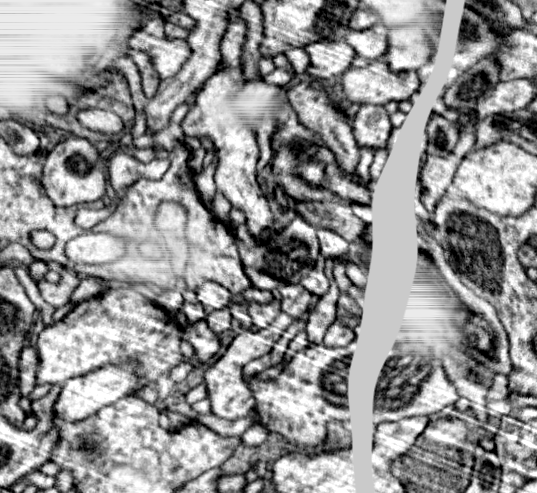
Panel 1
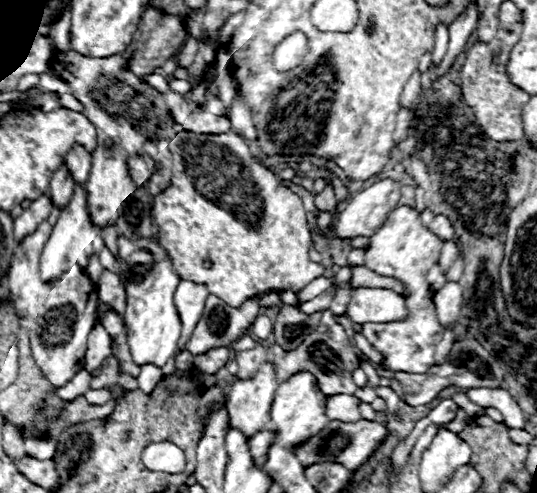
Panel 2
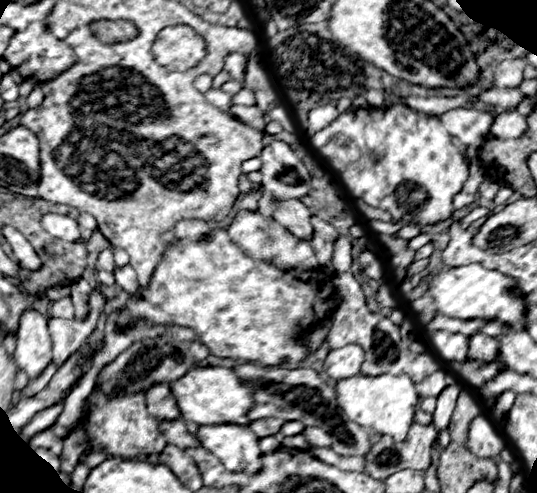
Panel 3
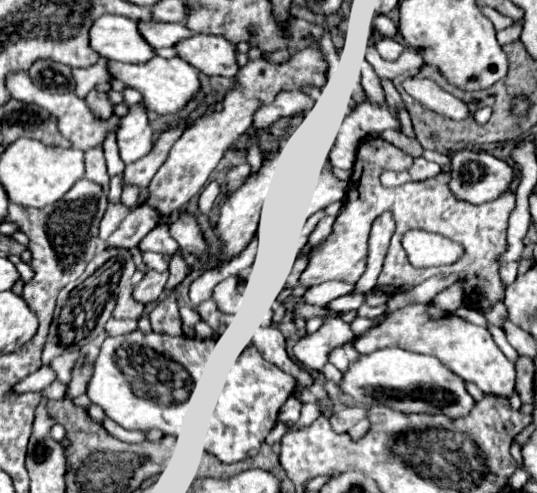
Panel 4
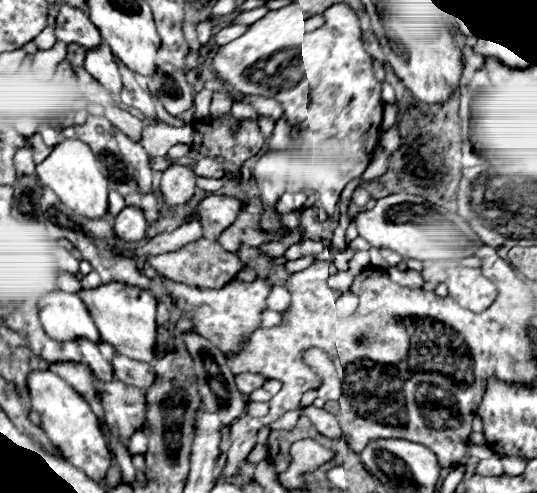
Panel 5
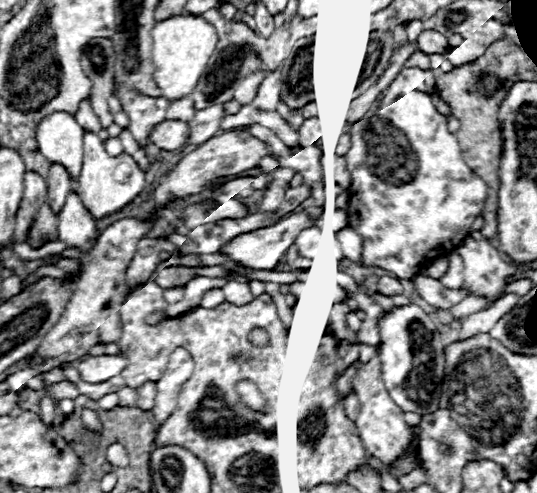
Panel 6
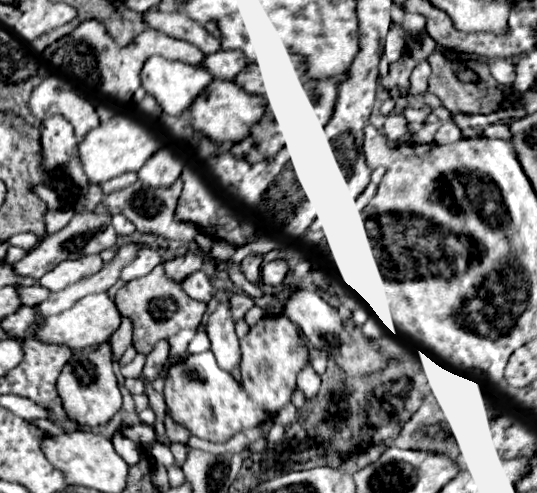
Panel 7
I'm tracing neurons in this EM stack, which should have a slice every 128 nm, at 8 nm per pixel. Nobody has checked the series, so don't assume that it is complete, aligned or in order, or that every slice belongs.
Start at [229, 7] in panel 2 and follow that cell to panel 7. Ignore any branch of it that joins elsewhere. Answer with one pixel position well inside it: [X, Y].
[494, 131]

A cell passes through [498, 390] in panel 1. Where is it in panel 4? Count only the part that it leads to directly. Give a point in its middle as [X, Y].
[63, 366]

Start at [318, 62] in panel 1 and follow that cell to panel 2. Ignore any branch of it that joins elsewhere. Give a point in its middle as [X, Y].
[78, 164]

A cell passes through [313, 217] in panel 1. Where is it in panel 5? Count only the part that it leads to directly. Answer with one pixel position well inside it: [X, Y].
[142, 100]

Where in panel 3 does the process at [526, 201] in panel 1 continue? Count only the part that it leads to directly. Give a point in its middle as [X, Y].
[382, 404]

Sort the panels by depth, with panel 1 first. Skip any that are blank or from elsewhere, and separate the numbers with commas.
1, 4, 6, 5, 3, 7, 2

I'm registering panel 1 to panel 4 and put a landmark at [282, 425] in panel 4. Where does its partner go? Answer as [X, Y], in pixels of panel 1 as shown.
[244, 419]

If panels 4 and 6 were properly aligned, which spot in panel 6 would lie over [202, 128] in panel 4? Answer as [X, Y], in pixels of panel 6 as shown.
[151, 195]

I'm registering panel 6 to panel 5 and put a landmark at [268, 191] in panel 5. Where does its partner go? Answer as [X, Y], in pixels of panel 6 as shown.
[291, 234]

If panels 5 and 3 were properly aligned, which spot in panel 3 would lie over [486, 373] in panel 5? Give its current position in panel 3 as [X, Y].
[99, 66]

